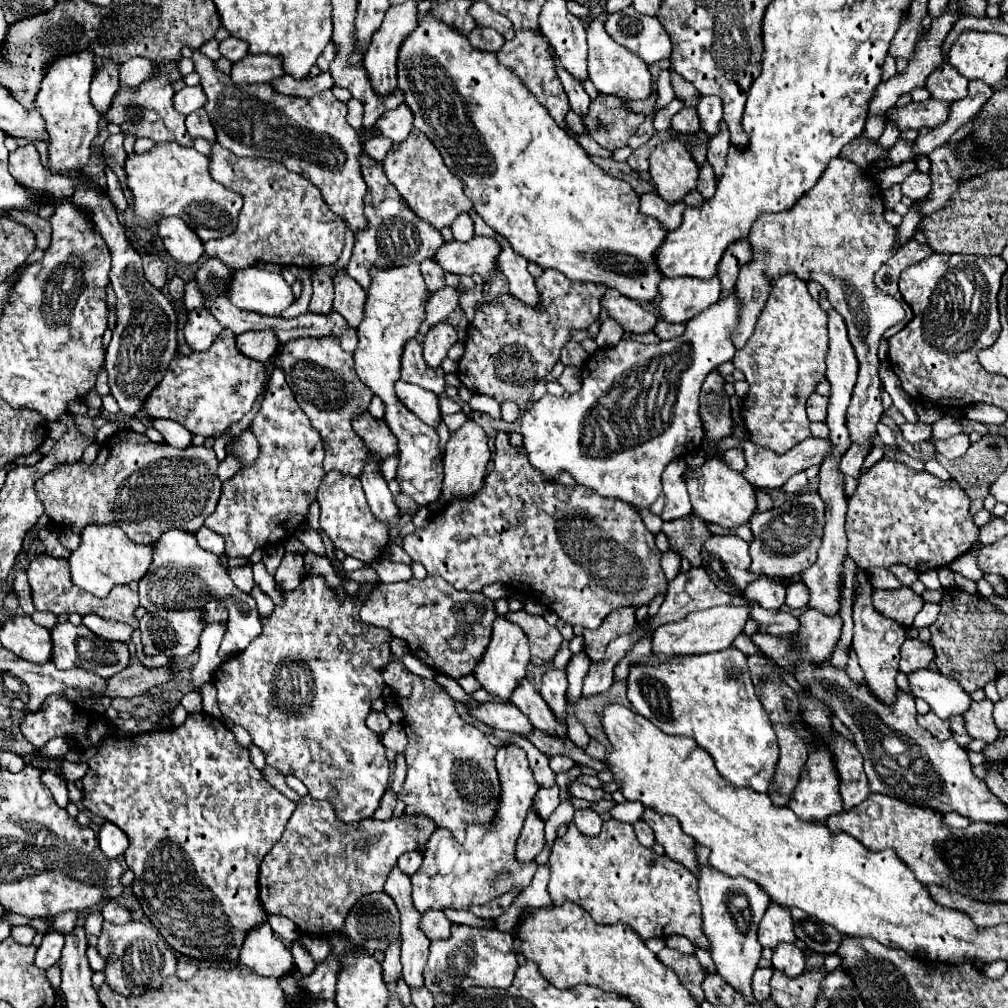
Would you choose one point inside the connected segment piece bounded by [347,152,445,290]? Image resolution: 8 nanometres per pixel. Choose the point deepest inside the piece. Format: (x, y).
(394, 236)

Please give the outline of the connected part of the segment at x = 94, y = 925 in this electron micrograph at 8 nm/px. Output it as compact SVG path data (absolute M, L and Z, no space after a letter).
M93 912L93 914L87 916L87 920L85 920L85 932L87 932L89 946L97 946L97 940L99 940L99 934L101 934L101 926L103 926L101 912Z

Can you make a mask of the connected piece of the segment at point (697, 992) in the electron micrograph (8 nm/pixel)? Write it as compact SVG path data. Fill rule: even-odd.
M663 948L659 954L657 954L657 958L665 964L665 966L669 966L669 968L673 968L675 972L677 972L677 976L679 976L679 980L681 980L681 984L693 994L693 998L701 1004L703 1002L703 988L701 988L701 984L703 984L703 980L705 980L705 970L703 970L703 966L699 964L699 960L693 956L693 954L683 954L683 952L679 952L679 950L673 950L673 948Z

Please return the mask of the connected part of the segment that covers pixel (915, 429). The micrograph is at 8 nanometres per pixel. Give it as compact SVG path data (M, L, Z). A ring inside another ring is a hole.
M905 422L905 424L899 426L899 430L901 430L901 436L903 436L907 442L911 442L911 444L925 442L925 440L929 438L929 434L931 434L931 426L929 426L929 424L923 424L923 422L919 422L919 424L909 424L909 422Z

